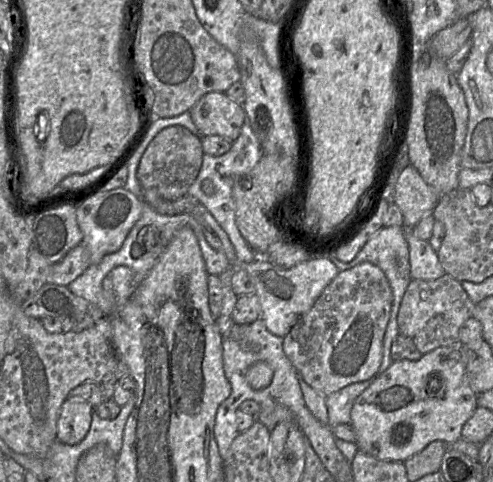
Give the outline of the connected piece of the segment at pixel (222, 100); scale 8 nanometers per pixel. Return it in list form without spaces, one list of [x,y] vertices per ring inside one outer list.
[[[216,91],[203,95],[189,112],[202,136],[219,135],[230,141],[238,138],[246,117],[242,104]]]

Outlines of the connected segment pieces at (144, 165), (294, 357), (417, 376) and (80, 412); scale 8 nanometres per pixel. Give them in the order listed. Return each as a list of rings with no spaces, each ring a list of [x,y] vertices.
[[[172,125],[162,129],[149,143],[142,155],[137,179],[142,191],[155,191],[164,200],[174,201],[185,196],[196,179],[203,157],[202,137],[194,135],[181,125]]]
[[[369,262],[339,271],[313,307],[303,314],[283,339],[283,350],[305,382],[324,396],[371,378],[383,357],[383,338],[390,318],[393,295],[383,271]]]
[[[463,345],[436,348],[417,361],[392,361],[389,368],[364,390],[353,404],[350,426],[356,436],[355,444],[359,451],[378,460],[402,463],[434,441],[454,444],[462,439],[463,425],[475,412],[477,397],[467,380]]]
[[[67,398],[57,420],[57,440],[68,445],[80,443],[90,429],[93,409],[84,400]]]

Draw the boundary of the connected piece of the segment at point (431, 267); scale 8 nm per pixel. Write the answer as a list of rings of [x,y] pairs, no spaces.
[[[403,227],[403,229],[409,250],[411,279],[429,281],[443,276],[445,271],[429,241],[415,237],[412,228]]]

